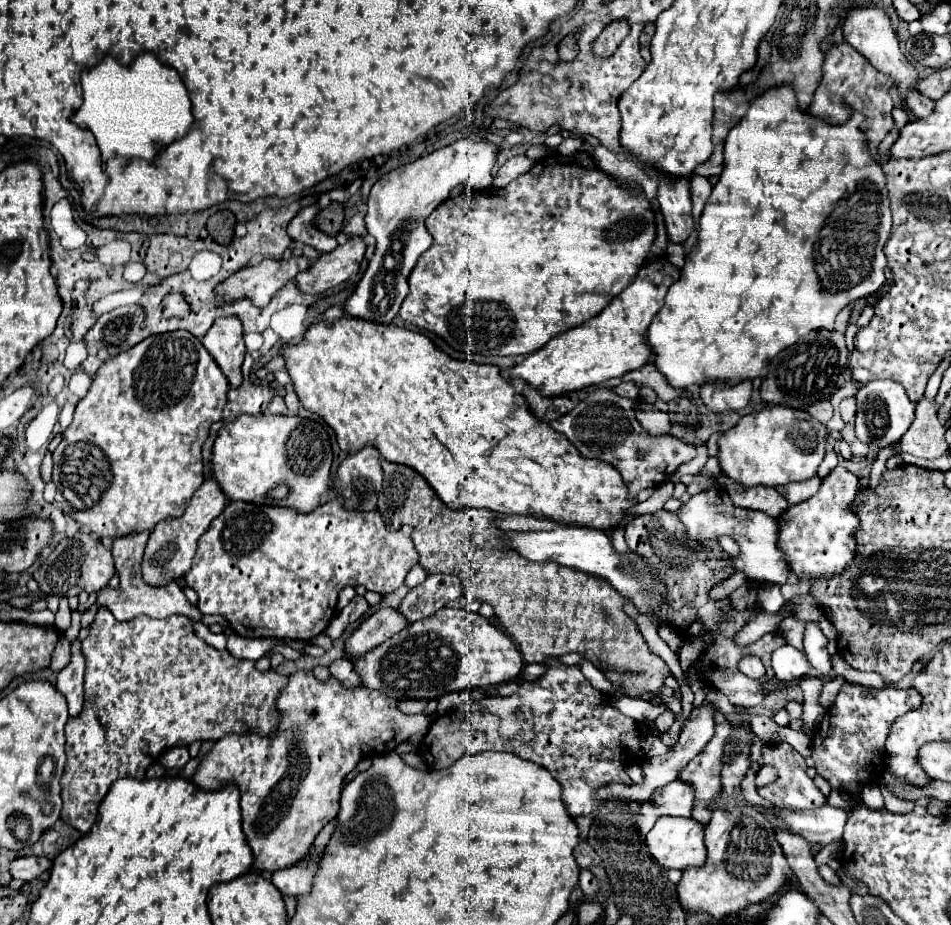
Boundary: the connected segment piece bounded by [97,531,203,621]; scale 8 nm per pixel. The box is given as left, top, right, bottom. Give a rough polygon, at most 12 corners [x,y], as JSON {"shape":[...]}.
{"shape":[[149,533],[115,539],[119,590],[105,587],[97,605],[119,621],[141,613],[201,621],[179,587],[149,587],[141,559]]}

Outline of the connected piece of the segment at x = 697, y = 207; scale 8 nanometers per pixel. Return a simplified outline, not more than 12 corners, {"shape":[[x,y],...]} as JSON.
{"shape":[[691,175],[689,191],[693,199],[693,219],[711,195],[711,183],[707,177]]}

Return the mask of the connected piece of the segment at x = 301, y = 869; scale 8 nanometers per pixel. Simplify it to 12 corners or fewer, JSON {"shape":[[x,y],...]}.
{"shape":[[321,859],[273,873],[273,885],[293,897],[307,893]]}

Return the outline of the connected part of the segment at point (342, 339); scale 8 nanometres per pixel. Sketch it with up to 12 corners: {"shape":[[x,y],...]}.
{"shape":[[359,319],[283,347],[337,445],[447,507],[611,533],[637,503],[495,365]]}

